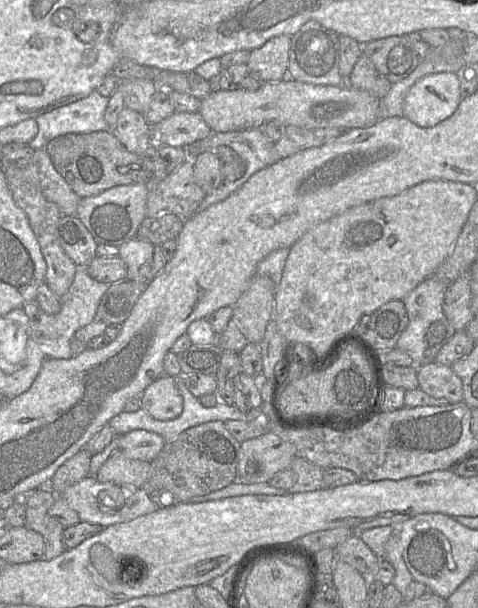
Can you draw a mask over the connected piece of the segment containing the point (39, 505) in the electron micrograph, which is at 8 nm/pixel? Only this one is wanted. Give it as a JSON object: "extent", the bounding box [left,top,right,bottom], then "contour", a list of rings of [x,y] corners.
{"extent":[22,488,66,560],"contour":[[[40,488],[22,497],[26,508],[25,526],[41,534],[45,542],[41,560],[51,560],[66,550],[63,544],[65,527],[49,515],[56,498],[49,488]]]}

